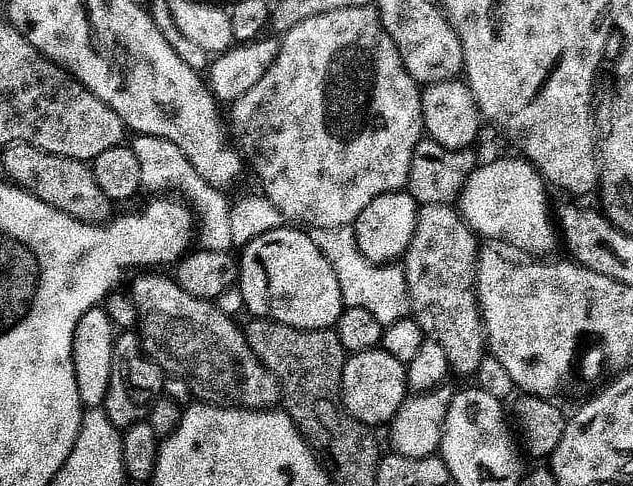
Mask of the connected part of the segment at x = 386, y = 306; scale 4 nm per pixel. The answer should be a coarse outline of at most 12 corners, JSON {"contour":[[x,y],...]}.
{"contour":[[353,227],[309,236],[334,266],[345,307],[386,326],[411,315],[403,267],[371,265]]}

